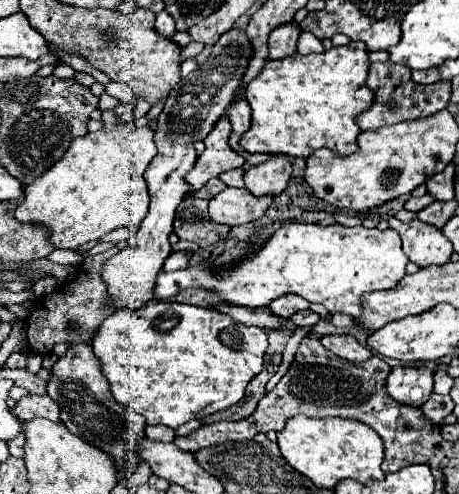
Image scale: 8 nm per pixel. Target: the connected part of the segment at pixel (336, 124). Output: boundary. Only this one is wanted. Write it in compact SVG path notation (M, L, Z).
M361 42L333 46L321 54L267 60L263 72L245 90L253 118L251 128L241 136L241 146L247 152L299 158L325 146L339 156L349 156L357 150L357 136L361 134L357 116L369 110L375 100L375 92L365 84L369 66L369 50Z

